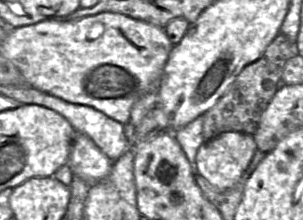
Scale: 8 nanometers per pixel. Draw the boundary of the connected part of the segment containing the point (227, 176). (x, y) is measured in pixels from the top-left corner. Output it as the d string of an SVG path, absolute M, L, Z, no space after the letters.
M222 133L199 147L195 158L198 173L215 188L230 189L240 181L256 150L252 134Z

